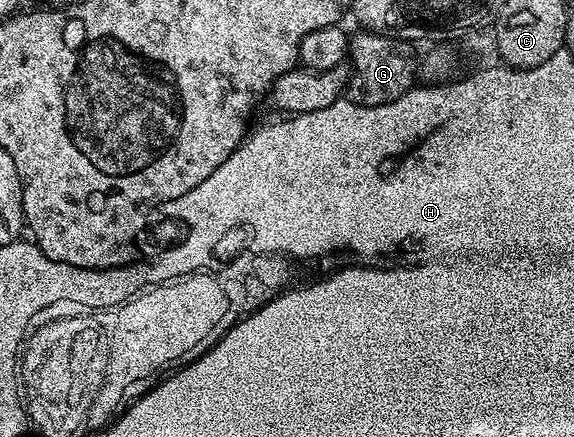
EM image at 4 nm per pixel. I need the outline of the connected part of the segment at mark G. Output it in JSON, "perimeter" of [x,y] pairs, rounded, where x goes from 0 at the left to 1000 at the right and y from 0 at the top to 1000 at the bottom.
{"perimeter":[[[622,71],[610,94],[606,126],[611,153],[610,190],[603,199],[601,227],[629,243],[652,245],[681,236],[714,206],[723,190],[721,169],[728,165],[728,133],[721,128],[723,108],[700,89],[669,85],[645,71]]]}

